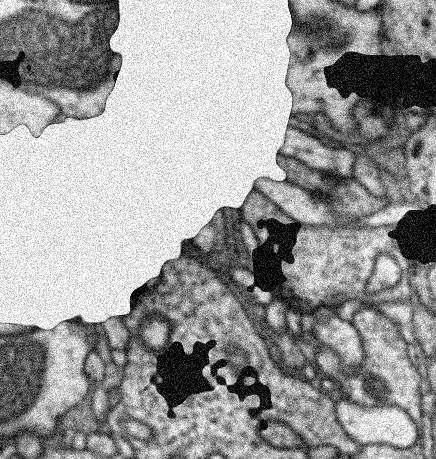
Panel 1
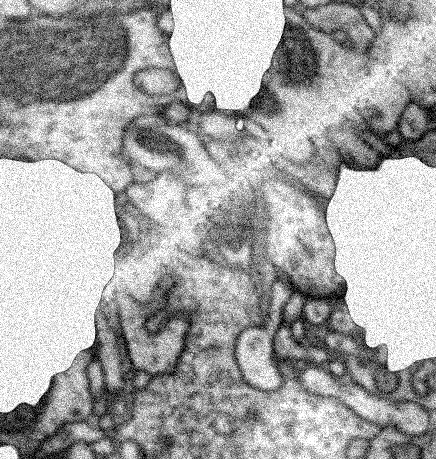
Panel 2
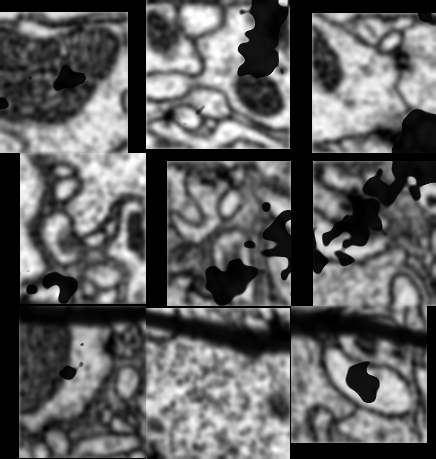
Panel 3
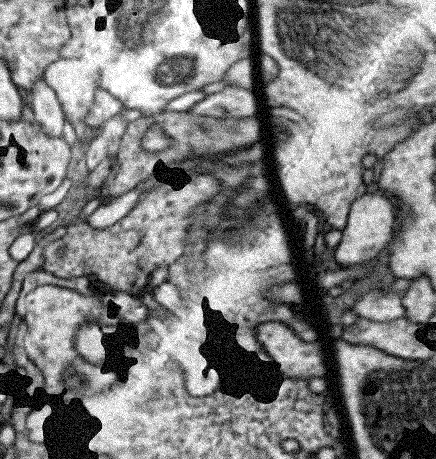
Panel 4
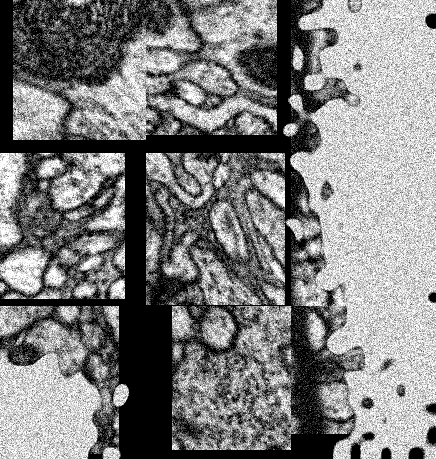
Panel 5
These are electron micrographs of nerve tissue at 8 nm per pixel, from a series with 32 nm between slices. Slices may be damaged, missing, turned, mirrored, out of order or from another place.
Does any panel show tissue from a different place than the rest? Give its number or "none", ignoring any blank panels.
none

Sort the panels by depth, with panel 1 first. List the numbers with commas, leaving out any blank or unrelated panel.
1, 5, 3, 4, 2

